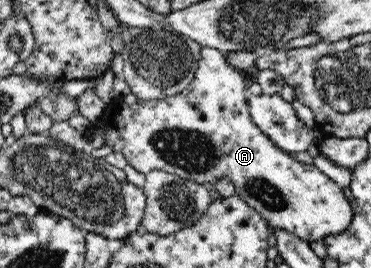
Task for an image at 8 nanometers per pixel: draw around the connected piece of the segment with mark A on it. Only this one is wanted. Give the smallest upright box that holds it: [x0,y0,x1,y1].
[88,47,351,240]

